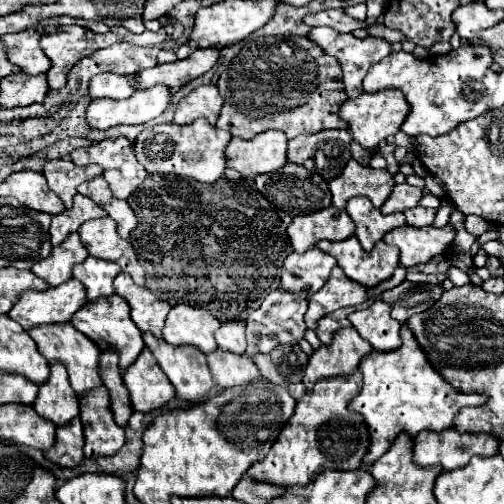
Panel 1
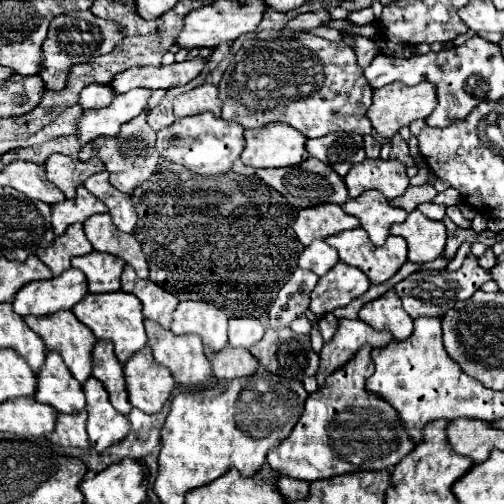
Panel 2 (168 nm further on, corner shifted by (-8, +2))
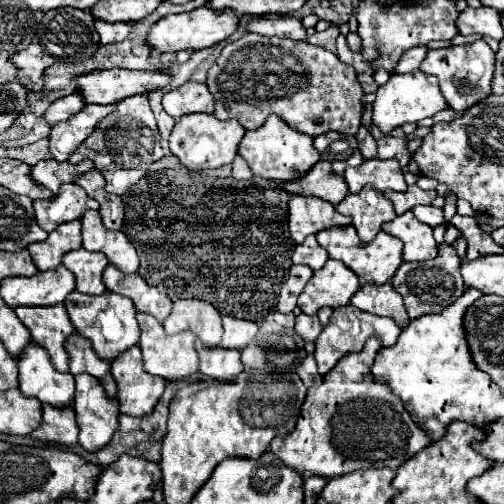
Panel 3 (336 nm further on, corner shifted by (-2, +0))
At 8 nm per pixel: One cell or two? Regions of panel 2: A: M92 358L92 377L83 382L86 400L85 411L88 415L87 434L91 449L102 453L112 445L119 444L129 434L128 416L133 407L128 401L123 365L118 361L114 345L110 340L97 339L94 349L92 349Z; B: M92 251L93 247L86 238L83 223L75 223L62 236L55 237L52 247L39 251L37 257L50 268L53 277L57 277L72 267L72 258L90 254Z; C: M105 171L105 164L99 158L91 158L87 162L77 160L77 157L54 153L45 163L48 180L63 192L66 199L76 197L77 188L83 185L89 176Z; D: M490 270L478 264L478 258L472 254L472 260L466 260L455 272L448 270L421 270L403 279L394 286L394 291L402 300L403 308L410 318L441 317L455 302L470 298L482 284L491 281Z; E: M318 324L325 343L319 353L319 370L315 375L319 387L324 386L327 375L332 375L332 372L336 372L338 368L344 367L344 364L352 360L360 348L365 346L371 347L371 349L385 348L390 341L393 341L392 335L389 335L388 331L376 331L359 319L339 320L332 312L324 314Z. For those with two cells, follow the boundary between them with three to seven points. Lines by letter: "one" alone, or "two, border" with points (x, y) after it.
A: two, border (92, 377), (95, 377), (103, 385), (111, 404), (127, 416)
B: one
C: one
D: one
E: two, border (339, 320), (336, 331), (325, 343)

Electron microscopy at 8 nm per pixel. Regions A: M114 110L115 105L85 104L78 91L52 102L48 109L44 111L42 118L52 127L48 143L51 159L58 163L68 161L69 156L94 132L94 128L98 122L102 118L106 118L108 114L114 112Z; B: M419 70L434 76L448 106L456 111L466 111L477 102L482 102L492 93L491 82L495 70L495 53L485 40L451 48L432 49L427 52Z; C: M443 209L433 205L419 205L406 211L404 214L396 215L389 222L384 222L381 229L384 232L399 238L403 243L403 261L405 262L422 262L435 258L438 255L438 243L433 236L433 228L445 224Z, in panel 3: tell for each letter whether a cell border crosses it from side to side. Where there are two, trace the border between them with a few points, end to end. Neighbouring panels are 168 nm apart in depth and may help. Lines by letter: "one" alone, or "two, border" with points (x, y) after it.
A: two, border (85, 104), (67, 119), (58, 121), (52, 127)
B: one
C: two, border (411, 211), (420, 221), (423, 221), (432, 229)

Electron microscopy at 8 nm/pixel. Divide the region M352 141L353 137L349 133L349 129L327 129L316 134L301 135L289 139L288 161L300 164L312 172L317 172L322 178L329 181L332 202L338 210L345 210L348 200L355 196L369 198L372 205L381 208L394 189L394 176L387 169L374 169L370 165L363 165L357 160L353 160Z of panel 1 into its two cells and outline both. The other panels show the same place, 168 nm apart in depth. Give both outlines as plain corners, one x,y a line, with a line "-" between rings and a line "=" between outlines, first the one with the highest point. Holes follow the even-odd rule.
327,129
316,134
289,139
288,161
317,172
326,181
333,180
352,159
349,129
=
350,159
344,170
339,176
329,181
329,188
332,195
334,207
338,210
345,210
346,203
350,198
355,196
364,196
372,201
372,205
376,208
381,208
386,199
390,197
392,189
394,189
394,176
387,169
374,169
370,165
363,165
357,160

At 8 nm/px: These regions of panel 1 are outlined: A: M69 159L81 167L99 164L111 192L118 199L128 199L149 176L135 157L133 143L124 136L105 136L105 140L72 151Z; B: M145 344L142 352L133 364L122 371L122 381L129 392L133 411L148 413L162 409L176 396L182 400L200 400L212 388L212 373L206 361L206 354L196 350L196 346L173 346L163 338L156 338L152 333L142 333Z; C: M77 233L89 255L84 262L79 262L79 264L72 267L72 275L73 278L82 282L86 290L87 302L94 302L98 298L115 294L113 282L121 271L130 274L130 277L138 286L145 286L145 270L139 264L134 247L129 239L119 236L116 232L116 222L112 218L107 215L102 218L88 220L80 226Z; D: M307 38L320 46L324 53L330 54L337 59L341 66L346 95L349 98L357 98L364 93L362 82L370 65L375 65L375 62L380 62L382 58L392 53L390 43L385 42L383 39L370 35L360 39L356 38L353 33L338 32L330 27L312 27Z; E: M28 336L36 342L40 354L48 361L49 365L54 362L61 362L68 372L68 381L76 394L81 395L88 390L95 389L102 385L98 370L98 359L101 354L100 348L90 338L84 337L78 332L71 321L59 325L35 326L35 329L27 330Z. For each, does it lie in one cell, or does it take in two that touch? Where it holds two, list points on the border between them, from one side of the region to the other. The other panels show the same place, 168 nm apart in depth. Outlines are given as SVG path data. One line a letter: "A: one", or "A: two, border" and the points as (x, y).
A: one
B: two, border (145, 347), (173, 386), (175, 394)
C: two, border (89, 255), (101, 259), (109, 259), (121, 270)
D: one
E: one

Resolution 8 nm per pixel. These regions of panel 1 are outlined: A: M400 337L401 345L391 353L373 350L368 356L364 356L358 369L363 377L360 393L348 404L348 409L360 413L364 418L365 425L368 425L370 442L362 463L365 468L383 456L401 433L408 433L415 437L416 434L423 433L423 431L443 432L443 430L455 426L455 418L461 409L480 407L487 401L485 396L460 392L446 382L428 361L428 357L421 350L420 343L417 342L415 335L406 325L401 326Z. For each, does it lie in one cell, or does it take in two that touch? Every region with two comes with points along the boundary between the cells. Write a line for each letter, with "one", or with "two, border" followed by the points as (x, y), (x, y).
A: one

